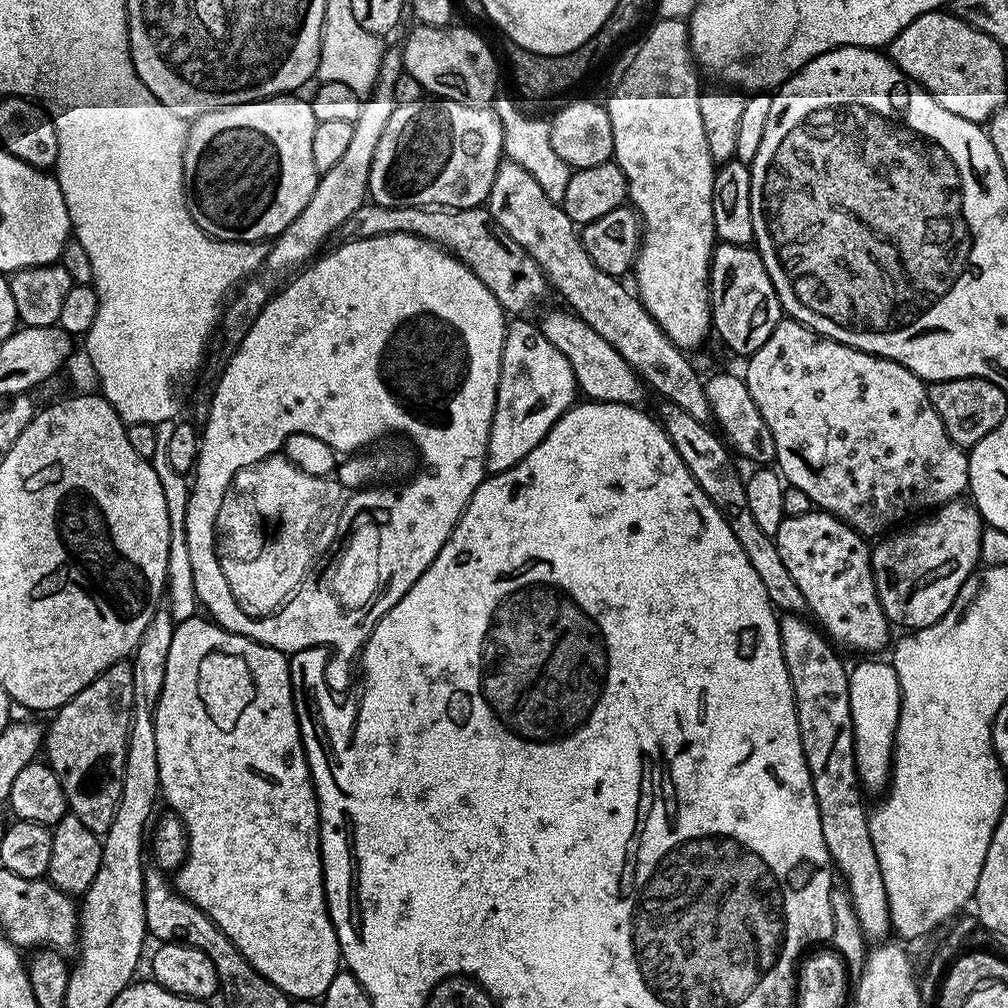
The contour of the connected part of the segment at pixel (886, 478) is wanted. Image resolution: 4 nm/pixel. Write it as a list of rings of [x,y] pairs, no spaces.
[[[791,318],[781,319],[780,324],[774,326],[774,334],[770,334],[770,338],[766,338],[766,342],[762,342],[760,349],[747,357],[746,364],[748,364],[748,369],[742,372],[742,379],[750,390],[750,398],[754,398],[754,402],[758,406],[758,414],[762,414],[762,418],[766,418],[766,426],[770,426],[770,434],[774,438],[774,446],[776,447],[774,464],[781,477],[791,487],[802,490],[805,494],[810,494],[813,505],[817,509],[837,516],[839,520],[856,529],[861,536],[873,538],[872,536],[877,535],[876,537],[879,537],[885,530],[891,529],[917,514],[935,510],[940,505],[949,504],[952,500],[965,495],[968,486],[968,452],[954,443],[950,434],[946,434],[946,430],[942,426],[942,418],[938,418],[934,406],[928,400],[928,389],[925,381],[915,376],[910,370],[906,370],[906,366],[857,348],[851,348],[837,340],[820,336],[804,324],[799,324],[797,320]]]

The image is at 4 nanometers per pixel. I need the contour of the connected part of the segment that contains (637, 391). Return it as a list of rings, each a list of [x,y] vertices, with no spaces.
[[[563,311],[546,313],[544,321],[539,321],[538,327],[547,340],[554,342],[554,346],[558,346],[558,350],[562,350],[562,354],[566,354],[576,375],[577,389],[583,395],[585,392],[588,395],[585,397],[592,402],[643,405],[646,385],[633,372],[631,366],[626,362],[626,358],[622,358],[622,354],[618,354],[618,350],[614,350],[614,346],[610,346],[610,342],[606,342],[606,338],[602,338],[602,334],[598,334],[590,326],[586,326],[586,322],[582,322],[575,312]]]

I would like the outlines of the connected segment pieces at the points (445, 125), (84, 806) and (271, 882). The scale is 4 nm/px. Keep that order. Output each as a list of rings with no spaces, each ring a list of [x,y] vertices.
[[[425,98],[418,102],[397,104],[394,114],[390,114],[390,122],[386,122],[386,130],[382,130],[382,142],[378,142],[378,150],[374,150],[374,162],[370,166],[368,179],[368,196],[371,203],[395,208],[479,208],[487,201],[490,190],[494,186],[494,178],[498,174],[500,165],[506,156],[504,147],[504,131],[502,122],[498,118],[495,107],[479,104],[463,104],[453,100],[439,98]]]
[[[128,662],[111,664],[90,686],[86,686],[73,700],[66,701],[51,717],[52,725],[46,728],[46,763],[54,770],[68,799],[71,815],[79,818],[82,826],[90,826],[97,834],[108,831],[110,822],[118,810],[122,794],[124,763],[128,749],[128,732],[132,729],[132,703],[134,702],[134,674]]]
[[[193,618],[190,620],[181,620],[176,625],[174,630],[174,642],[170,642],[170,654],[166,657],[166,682],[162,682],[162,694],[160,700],[156,703],[156,745],[158,746],[158,778],[160,779],[160,796],[168,803],[167,807],[175,812],[180,820],[186,826],[188,831],[188,857],[184,863],[174,872],[174,886],[180,895],[185,896],[190,902],[194,902],[204,911],[212,921],[214,921],[221,930],[228,935],[230,942],[234,942],[234,946],[242,955],[250,962],[250,966],[254,966],[254,970],[258,970],[258,974],[262,974],[274,986],[278,986],[288,997],[296,1000],[310,1000],[313,998],[323,997],[330,982],[336,976],[336,973],[341,971],[342,957],[340,954],[340,943],[336,937],[336,931],[332,925],[332,919],[328,913],[328,903],[326,902],[326,894],[324,893],[324,867],[322,866],[322,858],[320,857],[320,804],[316,800],[316,787],[312,785],[312,771],[308,768],[308,756],[304,752],[304,740],[300,736],[300,723],[296,717],[296,703],[292,697],[292,670],[290,660],[285,653],[278,651],[277,648],[268,648],[265,644],[259,644],[256,640],[252,640],[249,636],[239,636],[236,632],[228,632],[219,624],[211,619]]]

